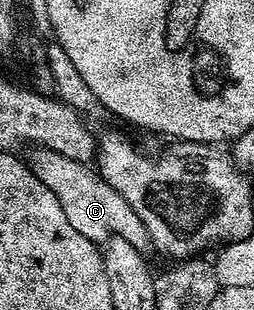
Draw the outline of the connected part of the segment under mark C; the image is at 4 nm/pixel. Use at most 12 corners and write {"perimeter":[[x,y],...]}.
{"perimeter":[[35,147],[34,177],[75,230],[147,247],[132,210],[85,163]]}

